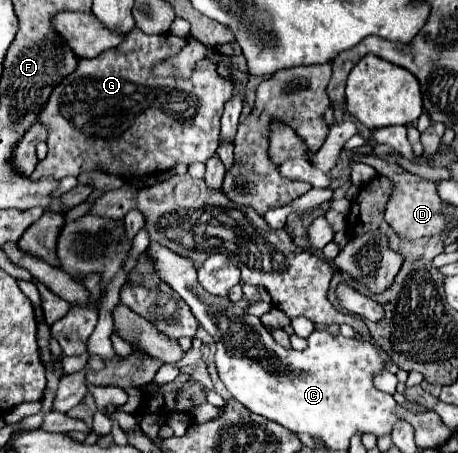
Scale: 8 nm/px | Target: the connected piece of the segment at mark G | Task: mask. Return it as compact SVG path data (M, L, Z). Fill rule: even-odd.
M132 28L122 44L118 44L116 48L110 48L106 52L102 52L100 56L92 58L92 60L78 60L78 66L74 70L74 74L66 76L58 86L54 86L54 94L50 94L46 106L42 108L42 114L38 114L38 124L44 124L48 128L48 138L46 138L46 144L48 144L48 154L44 160L40 160L34 168L34 172L30 174L32 180L38 180L40 178L40 170L44 176L54 176L58 180L62 180L64 176L78 176L80 172L88 172L88 170L102 170L102 172L108 172L108 174L118 174L118 176L126 176L128 172L132 174L146 174L146 172L152 172L152 174L160 174L164 170L168 170L170 166L178 164L178 162L184 162L184 164L192 164L192 162L206 162L208 158L212 158L216 154L216 148L218 148L218 134L220 134L220 118L222 118L222 112L224 112L224 104L234 98L234 86L230 80L222 78L218 72L216 72L216 64L212 64L210 60L202 60L198 62L192 78L188 80L180 80L180 78L154 78L150 74L152 66L162 60L162 58L168 58L168 56L174 56L176 52L180 52L184 46L184 40L182 38L176 38L172 34L156 34L156 36L148 36L144 34L142 30L138 28Z

